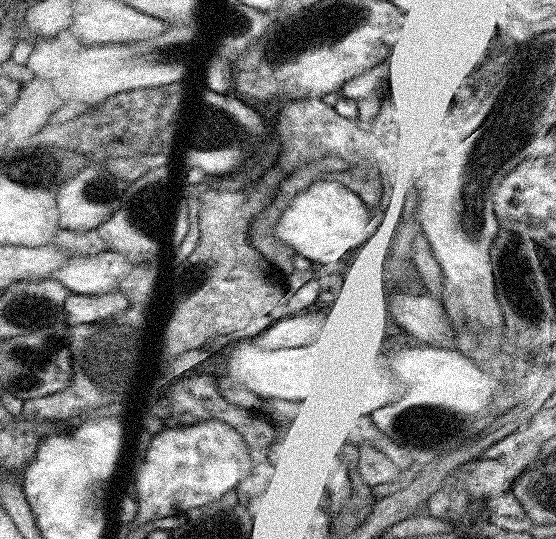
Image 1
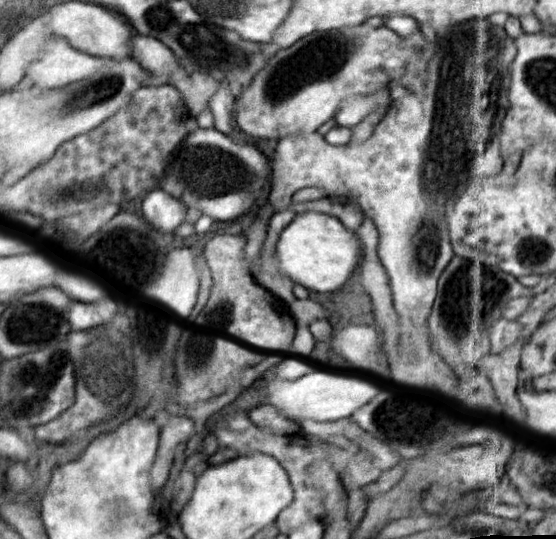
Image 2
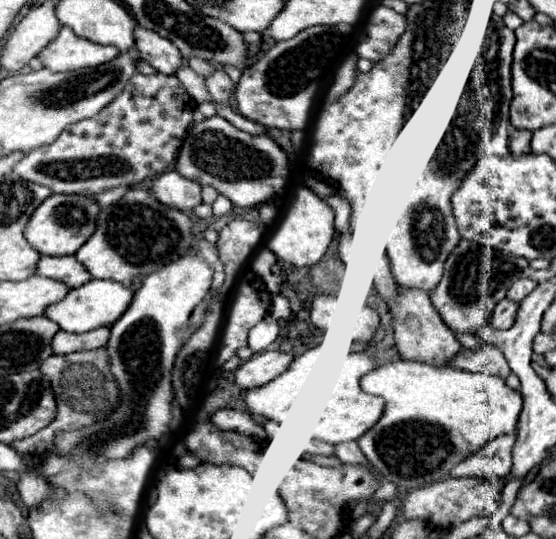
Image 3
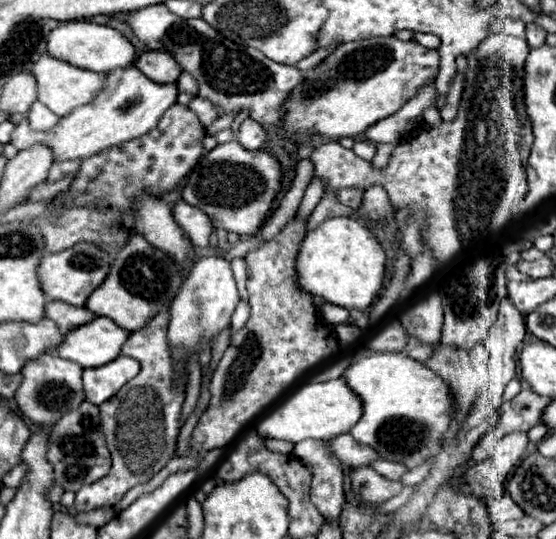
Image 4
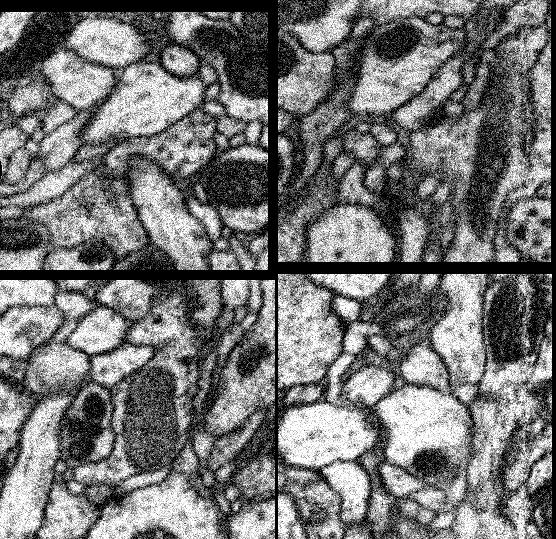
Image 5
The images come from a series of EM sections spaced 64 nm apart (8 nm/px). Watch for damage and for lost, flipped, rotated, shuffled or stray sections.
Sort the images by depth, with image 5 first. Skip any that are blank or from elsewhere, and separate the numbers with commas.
5, 4, 1, 2, 3

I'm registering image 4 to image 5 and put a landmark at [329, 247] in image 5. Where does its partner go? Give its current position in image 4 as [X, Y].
[313, 264]

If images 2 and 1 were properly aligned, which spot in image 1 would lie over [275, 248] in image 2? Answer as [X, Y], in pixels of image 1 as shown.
[283, 214]

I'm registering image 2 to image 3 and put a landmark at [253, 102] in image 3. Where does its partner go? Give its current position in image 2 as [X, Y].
[248, 113]

